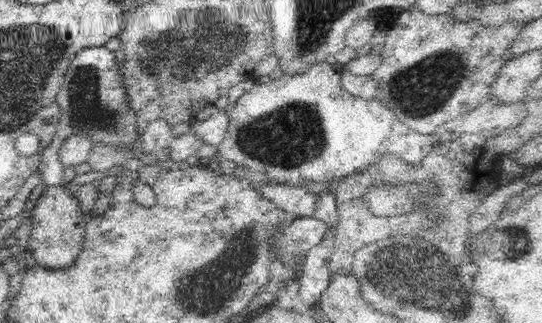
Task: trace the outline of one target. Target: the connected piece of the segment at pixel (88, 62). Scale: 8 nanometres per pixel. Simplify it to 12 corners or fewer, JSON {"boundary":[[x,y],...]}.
{"boundary":[[106,47],[71,59],[60,120],[39,157],[46,186],[63,183],[56,153],[75,133],[137,149],[122,62]]}

